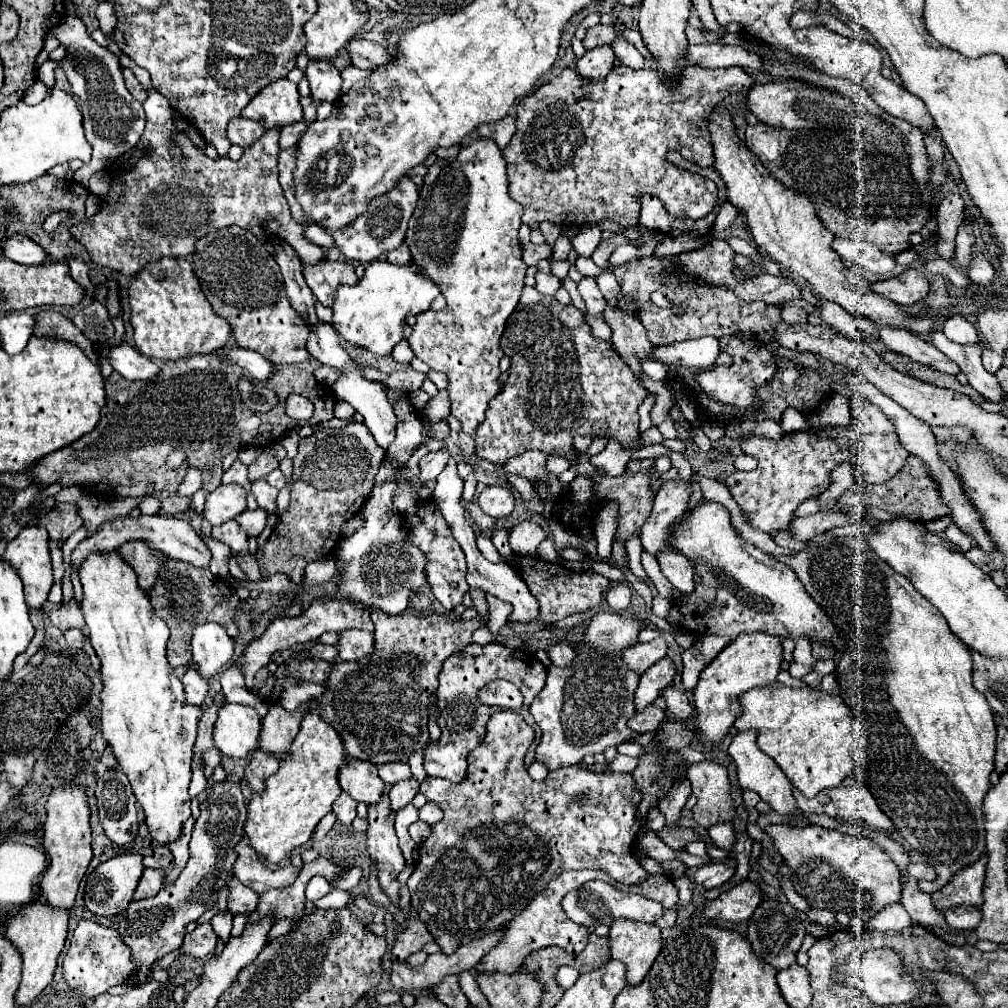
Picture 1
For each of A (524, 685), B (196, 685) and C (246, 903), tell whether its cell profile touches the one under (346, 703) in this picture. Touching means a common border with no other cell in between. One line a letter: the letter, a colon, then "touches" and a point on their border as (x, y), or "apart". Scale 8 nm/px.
A: touches (443, 663)
B: apart
C: apart

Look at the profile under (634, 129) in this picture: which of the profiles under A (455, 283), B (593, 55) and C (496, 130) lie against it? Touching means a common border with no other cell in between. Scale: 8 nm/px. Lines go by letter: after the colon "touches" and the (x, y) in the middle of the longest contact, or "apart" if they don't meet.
A: touches (508, 188)
B: touches (592, 78)
C: touches (513, 134)

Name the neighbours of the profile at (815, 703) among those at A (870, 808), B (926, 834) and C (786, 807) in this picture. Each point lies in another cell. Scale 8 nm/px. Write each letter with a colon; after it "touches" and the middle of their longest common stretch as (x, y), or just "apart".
A: touches (820, 790)
B: touches (844, 703)
C: touches (767, 755)

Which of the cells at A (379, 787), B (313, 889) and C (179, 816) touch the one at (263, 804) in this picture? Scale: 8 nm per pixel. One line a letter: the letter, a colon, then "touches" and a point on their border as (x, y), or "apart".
A: touches (339, 773)
B: apart
C: apart

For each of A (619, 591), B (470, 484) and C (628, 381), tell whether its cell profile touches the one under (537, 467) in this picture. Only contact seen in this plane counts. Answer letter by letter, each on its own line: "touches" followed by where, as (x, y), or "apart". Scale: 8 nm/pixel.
A: apart
B: apart
C: touches (523, 452)

